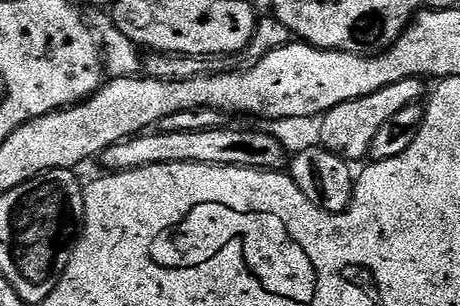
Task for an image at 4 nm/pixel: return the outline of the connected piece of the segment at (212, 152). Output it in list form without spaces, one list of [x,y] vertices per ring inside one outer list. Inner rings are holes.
[[[223,126],[216,130],[176,130],[175,132],[163,132],[161,130],[150,130],[145,134],[139,134],[131,136],[129,140],[122,140],[116,146],[108,146],[108,150],[104,150],[100,157],[100,163],[103,164],[107,173],[111,172],[127,172],[128,170],[136,170],[137,168],[143,168],[149,164],[207,164],[208,166],[224,166],[228,165],[229,168],[255,168],[261,172],[281,172],[287,167],[288,164],[288,152],[286,156],[286,148],[273,136],[270,132],[249,132],[246,128],[229,128],[229,126]]]

